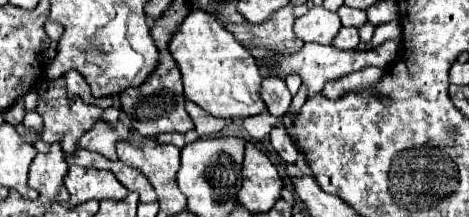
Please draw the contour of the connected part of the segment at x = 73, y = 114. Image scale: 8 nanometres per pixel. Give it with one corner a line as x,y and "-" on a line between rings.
63,77
49,83
49,89
47,89
45,95
39,97
35,111
43,117
41,141
45,141
45,143
59,141
65,155
75,155
75,151
79,149
81,135
85,135
85,131
89,131
89,127
93,127
97,121
103,119
103,109
99,109
95,105
87,105
79,97
73,97
71,101
65,97
65,79

